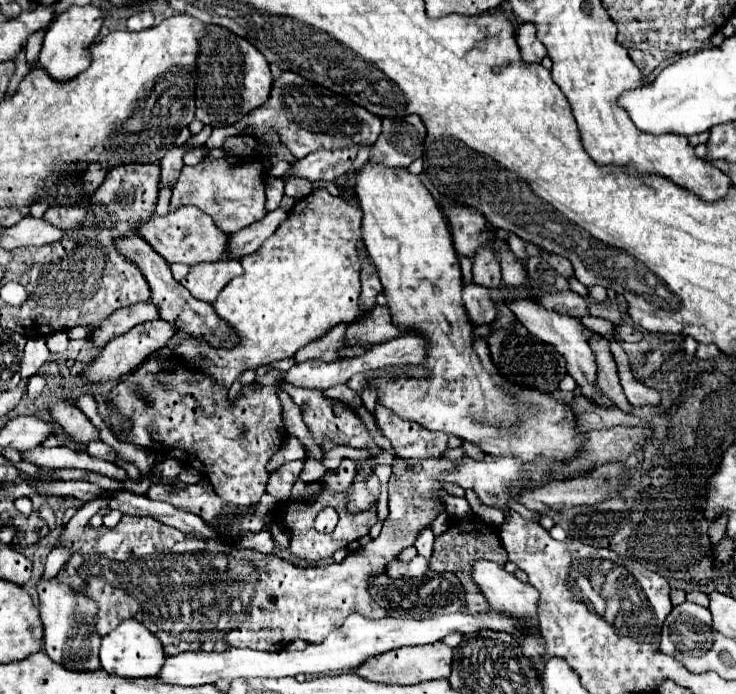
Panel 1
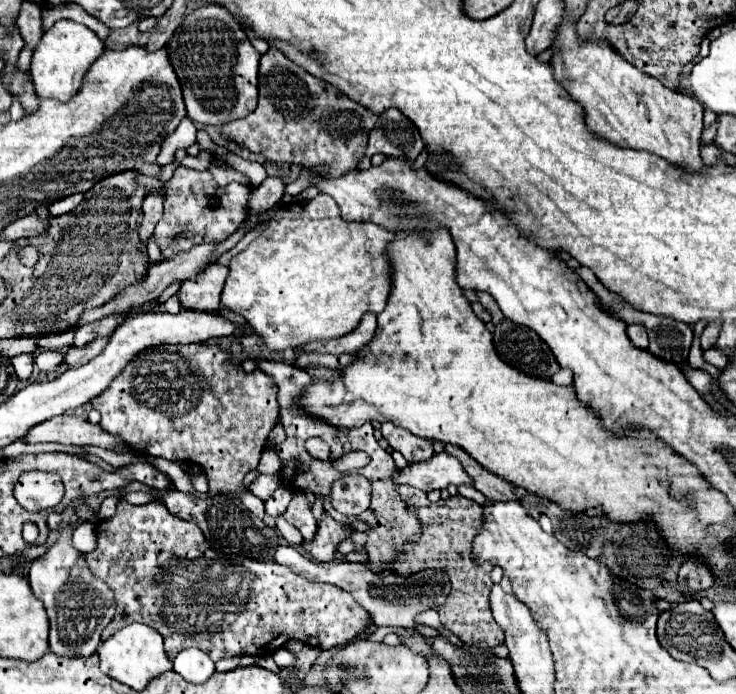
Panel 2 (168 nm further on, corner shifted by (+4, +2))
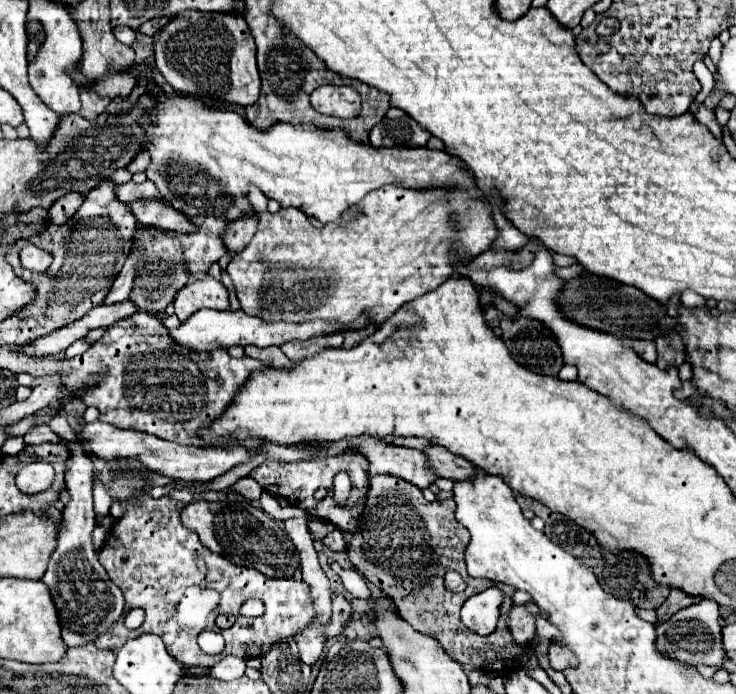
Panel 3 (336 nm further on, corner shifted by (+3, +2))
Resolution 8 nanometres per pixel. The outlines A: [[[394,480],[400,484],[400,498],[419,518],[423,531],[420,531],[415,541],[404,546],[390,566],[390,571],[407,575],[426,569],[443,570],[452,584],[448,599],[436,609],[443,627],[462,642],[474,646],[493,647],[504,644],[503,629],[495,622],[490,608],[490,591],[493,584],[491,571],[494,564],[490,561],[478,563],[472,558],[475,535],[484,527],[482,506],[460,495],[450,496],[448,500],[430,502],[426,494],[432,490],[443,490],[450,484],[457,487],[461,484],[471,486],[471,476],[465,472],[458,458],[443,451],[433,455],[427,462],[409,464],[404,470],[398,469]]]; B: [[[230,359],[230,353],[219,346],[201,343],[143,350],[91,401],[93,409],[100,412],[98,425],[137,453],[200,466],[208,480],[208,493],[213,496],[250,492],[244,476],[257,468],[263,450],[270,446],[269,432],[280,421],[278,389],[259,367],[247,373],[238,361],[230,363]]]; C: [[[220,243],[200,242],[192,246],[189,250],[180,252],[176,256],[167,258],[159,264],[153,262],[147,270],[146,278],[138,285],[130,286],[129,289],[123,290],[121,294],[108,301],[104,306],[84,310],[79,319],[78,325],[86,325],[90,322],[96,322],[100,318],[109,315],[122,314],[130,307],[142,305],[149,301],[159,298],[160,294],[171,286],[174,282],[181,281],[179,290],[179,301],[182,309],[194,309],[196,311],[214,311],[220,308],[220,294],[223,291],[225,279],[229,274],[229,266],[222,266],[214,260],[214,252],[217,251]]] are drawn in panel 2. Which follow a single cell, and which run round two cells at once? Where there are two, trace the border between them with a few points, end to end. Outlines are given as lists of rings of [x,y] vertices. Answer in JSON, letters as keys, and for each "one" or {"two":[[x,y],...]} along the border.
{"A":{"two":[[400,485],[408,484],[423,489],[426,492]]},"B":"one","C":{"two":[[213,259],[195,277],[181,281]]}}

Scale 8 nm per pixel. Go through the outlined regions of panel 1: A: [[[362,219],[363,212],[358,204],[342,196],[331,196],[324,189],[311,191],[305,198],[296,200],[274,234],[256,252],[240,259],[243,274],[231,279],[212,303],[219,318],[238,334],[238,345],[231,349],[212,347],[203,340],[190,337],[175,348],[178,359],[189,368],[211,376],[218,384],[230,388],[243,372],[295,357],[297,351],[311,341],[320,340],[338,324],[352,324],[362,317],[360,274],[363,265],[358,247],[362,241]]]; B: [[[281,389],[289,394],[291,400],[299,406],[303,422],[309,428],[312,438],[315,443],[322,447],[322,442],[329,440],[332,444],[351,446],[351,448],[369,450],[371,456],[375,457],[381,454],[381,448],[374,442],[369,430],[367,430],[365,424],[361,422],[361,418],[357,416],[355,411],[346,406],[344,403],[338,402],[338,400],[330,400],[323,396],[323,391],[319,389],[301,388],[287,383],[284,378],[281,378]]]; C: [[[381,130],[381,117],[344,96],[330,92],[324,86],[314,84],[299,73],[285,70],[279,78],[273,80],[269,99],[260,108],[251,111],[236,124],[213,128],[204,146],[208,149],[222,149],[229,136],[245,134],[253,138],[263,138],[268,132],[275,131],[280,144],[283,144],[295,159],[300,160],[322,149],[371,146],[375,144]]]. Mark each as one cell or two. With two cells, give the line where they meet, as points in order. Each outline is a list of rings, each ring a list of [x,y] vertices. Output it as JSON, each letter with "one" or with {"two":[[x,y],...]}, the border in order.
{"A":"one","B":"one","C":"one"}

